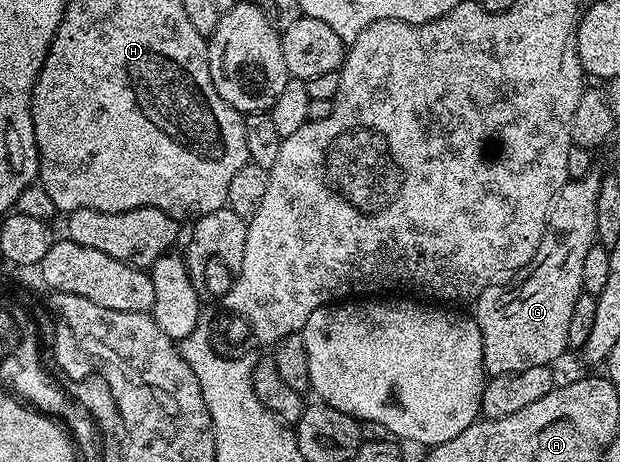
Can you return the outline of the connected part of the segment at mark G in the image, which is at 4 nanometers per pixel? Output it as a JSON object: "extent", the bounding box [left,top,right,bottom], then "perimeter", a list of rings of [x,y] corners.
{"extent":[473,171,600,378],"perimeter":[[[592,171],[589,175],[585,175],[581,179],[577,179],[576,181],[568,180],[567,185],[565,187],[561,187],[561,191],[557,195],[557,199],[553,203],[553,207],[549,211],[549,219],[547,220],[547,226],[545,227],[545,235],[541,239],[541,247],[537,247],[537,255],[533,255],[533,259],[531,262],[525,266],[522,271],[515,274],[513,280],[506,287],[503,285],[494,285],[493,287],[489,287],[485,291],[481,291],[481,295],[478,299],[473,302],[473,316],[475,318],[475,322],[477,323],[477,327],[481,331],[481,339],[483,340],[483,372],[486,374],[488,378],[500,377],[501,375],[505,375],[506,373],[520,373],[521,371],[529,371],[533,367],[541,367],[542,365],[551,367],[554,366],[554,361],[558,359],[559,356],[562,355],[563,352],[568,352],[569,346],[567,344],[567,336],[569,335],[569,318],[573,316],[573,307],[577,304],[577,299],[579,298],[580,293],[583,292],[583,284],[581,283],[581,266],[583,266],[583,262],[585,260],[585,255],[589,251],[589,247],[593,247],[597,244],[597,238],[595,232],[597,231],[597,195],[599,194],[599,179],[600,174],[598,172]]]}

